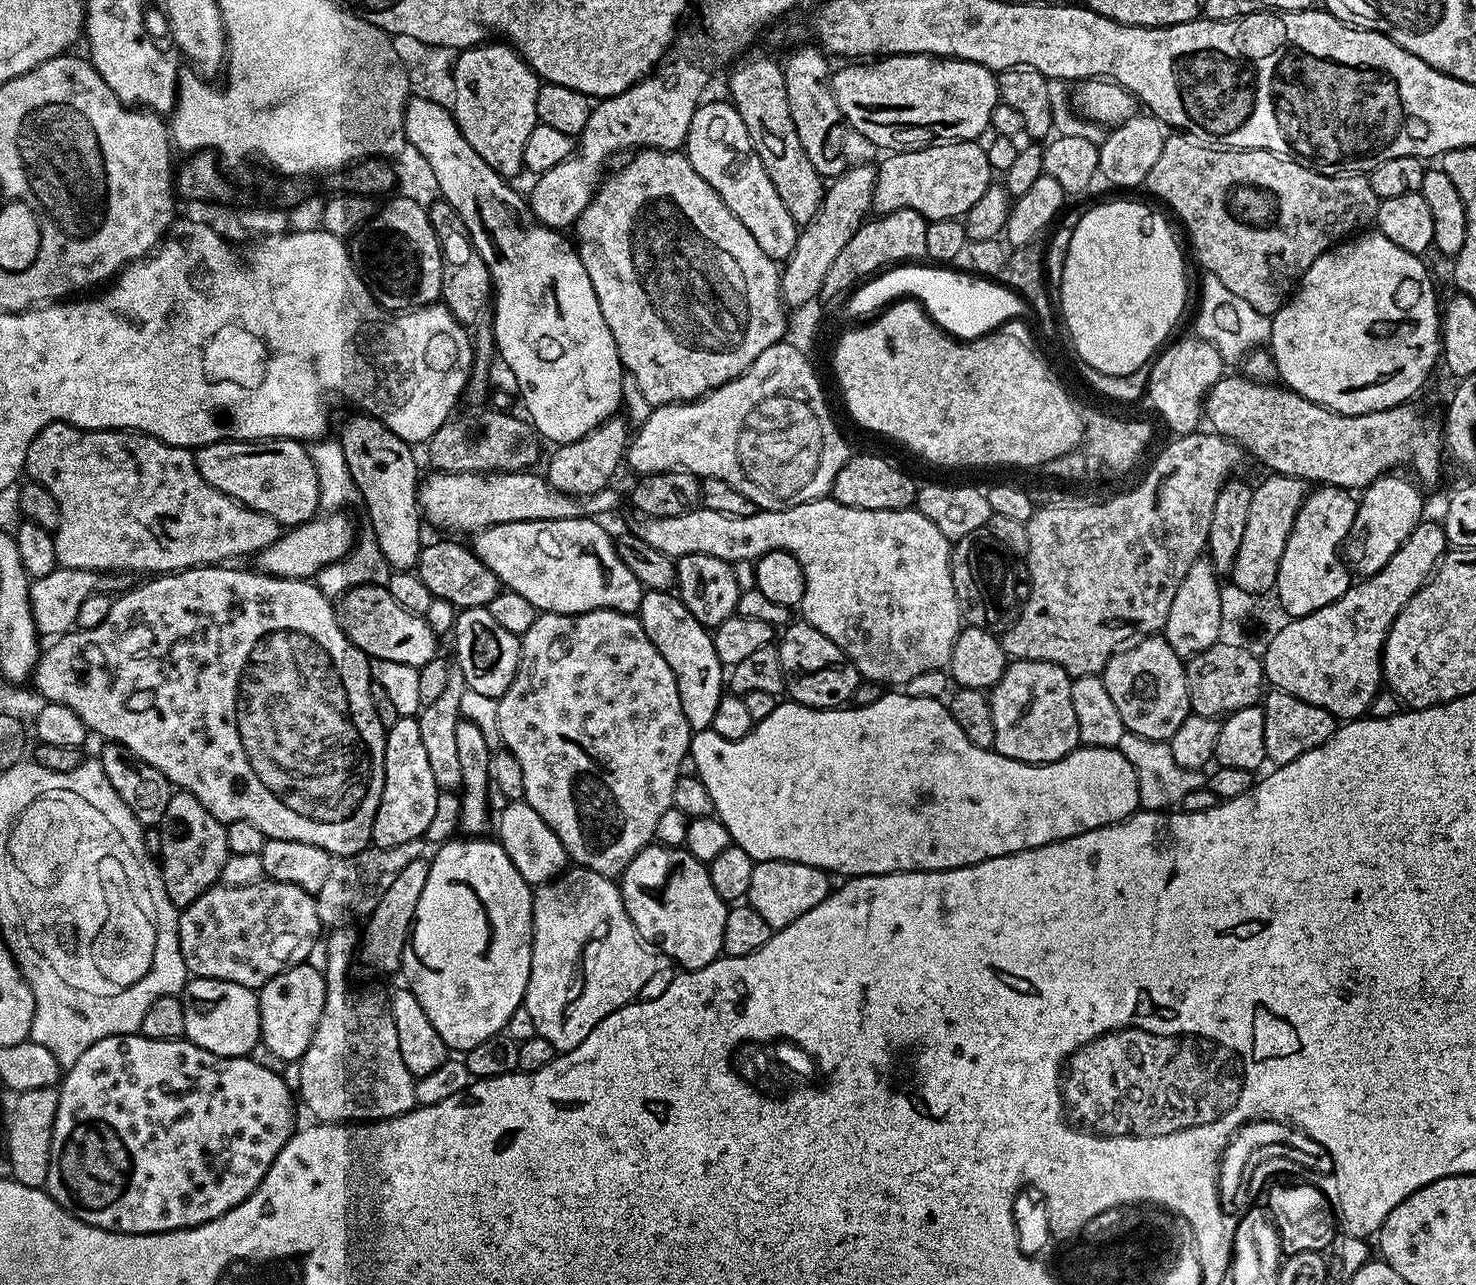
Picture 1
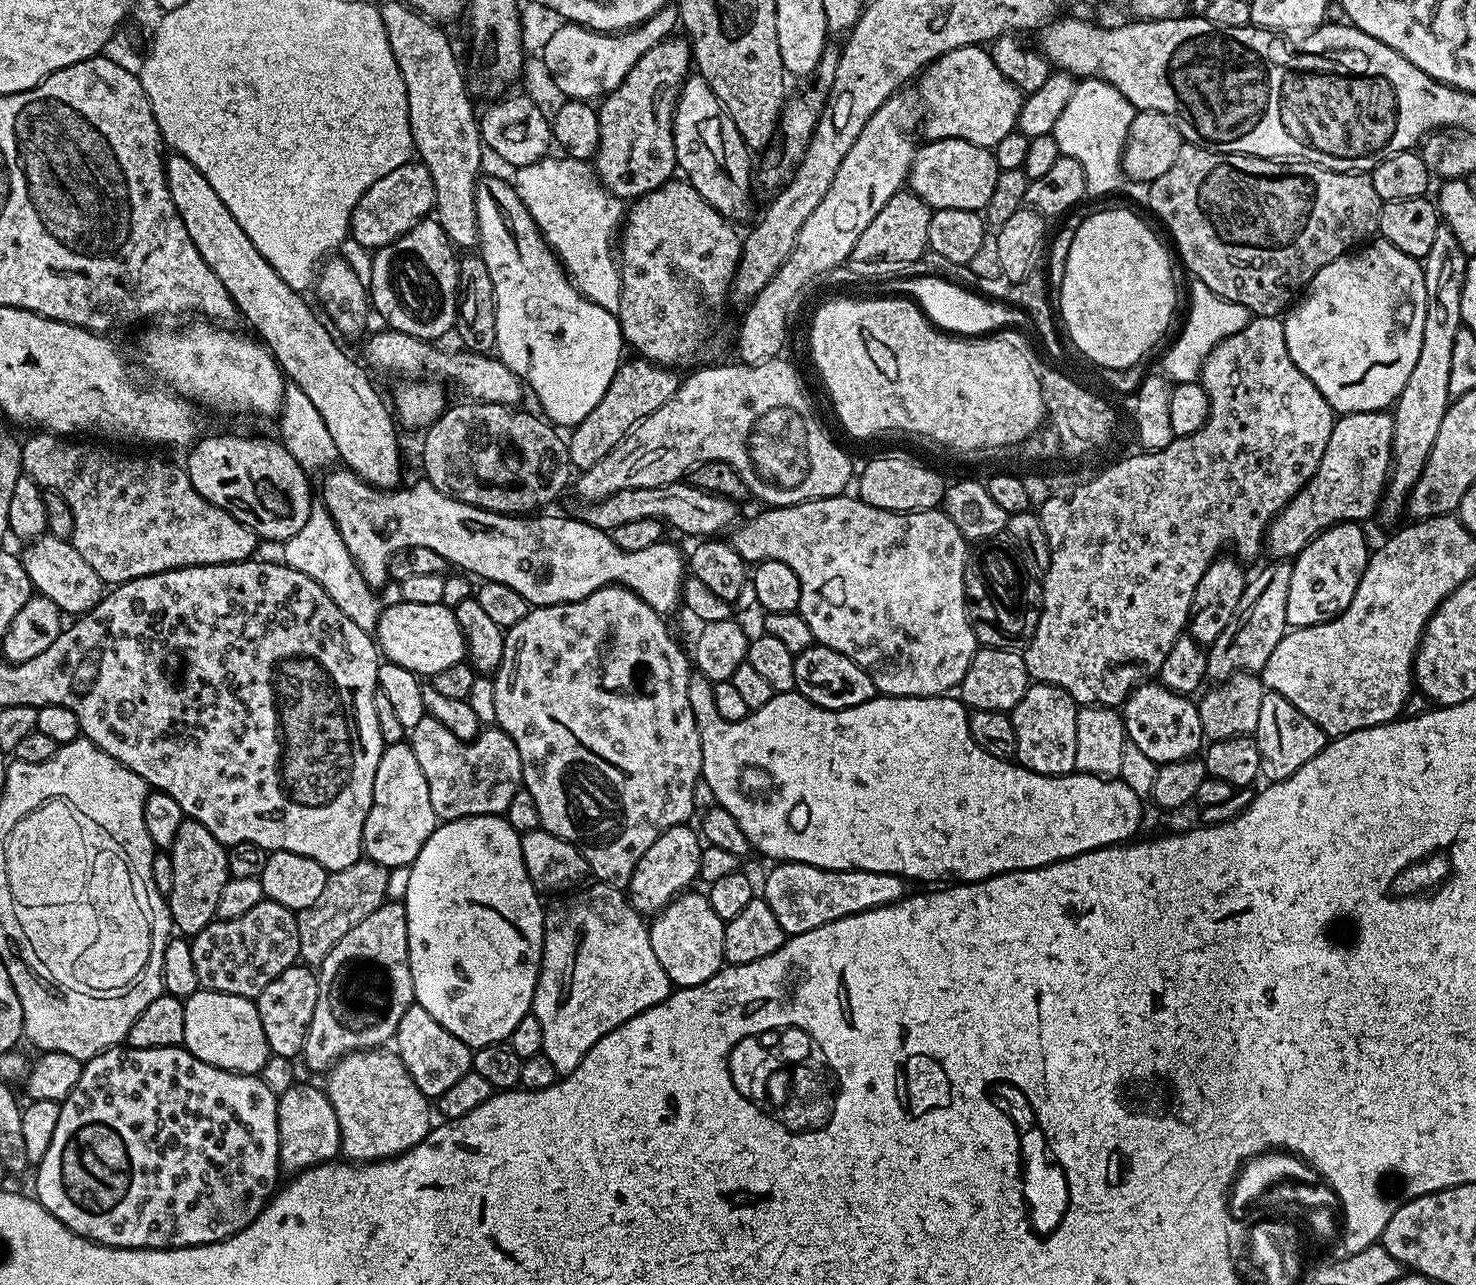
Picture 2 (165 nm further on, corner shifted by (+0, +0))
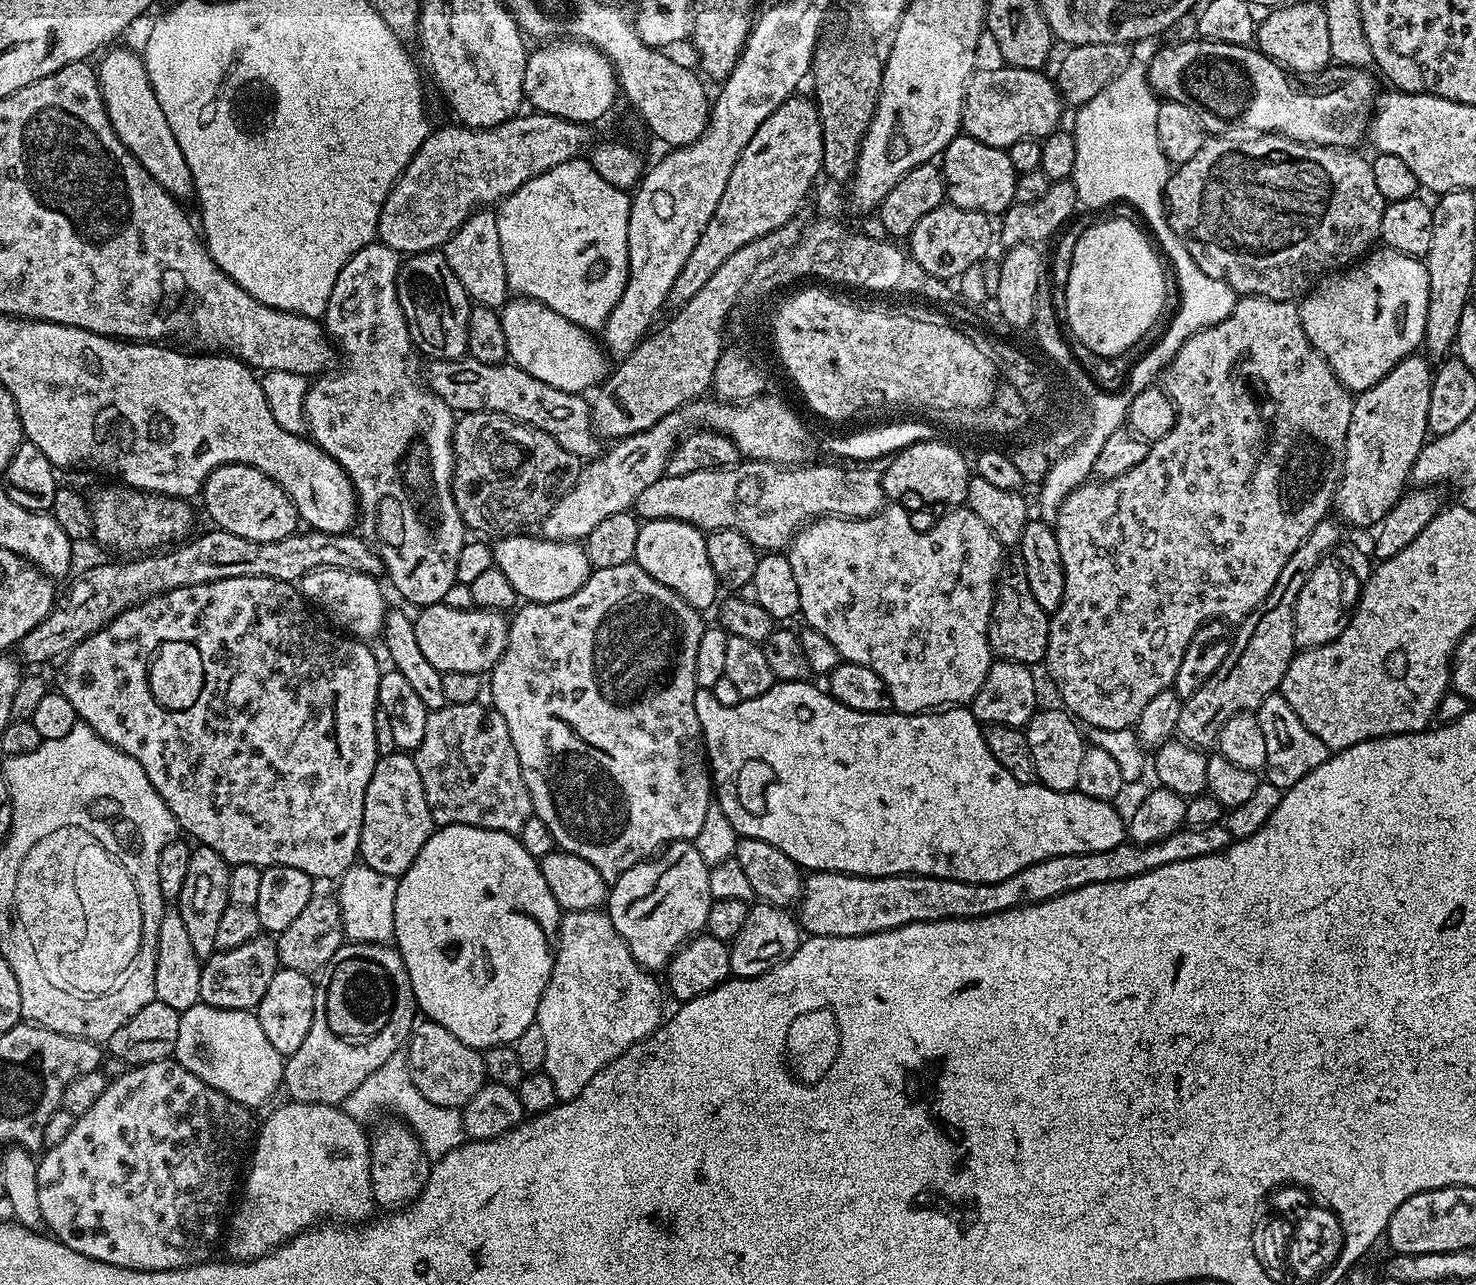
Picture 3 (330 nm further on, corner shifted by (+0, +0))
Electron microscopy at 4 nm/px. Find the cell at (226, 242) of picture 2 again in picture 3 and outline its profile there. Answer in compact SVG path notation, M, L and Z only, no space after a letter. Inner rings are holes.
M115 48L105 51L99 57L100 64L96 68L110 126L114 134L118 134L122 146L134 154L142 170L146 170L146 174L154 178L158 186L162 186L177 200L187 201L187 196L189 199L194 192L190 168L186 166L186 158L182 158L182 150L170 130L170 122L166 122L166 114L162 114L162 106L158 106L158 98L154 98L141 53L131 52L128 48Z

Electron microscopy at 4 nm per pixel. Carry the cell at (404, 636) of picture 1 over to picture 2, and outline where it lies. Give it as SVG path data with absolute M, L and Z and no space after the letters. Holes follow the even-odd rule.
M405 599L393 602L381 611L374 639L387 663L402 666L421 678L430 678L438 674L438 670L447 670L461 663L466 656L464 635L455 611L441 603L423 604Z

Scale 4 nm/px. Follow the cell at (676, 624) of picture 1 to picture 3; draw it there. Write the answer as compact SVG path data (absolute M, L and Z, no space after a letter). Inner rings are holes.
M799 680L798 682L777 682L772 685L770 690L766 690L766 694L762 694L753 700L741 700L738 706L720 706L719 702L712 699L712 689L696 689L696 713L698 714L700 729L704 735L704 746L708 754L710 775L714 785L714 796L722 806L726 818L730 818L730 826L734 826L737 837L743 838L749 836L750 838L758 838L762 842L770 842L770 846L778 846L778 850L782 850L782 854L789 856L791 860L800 865L801 869L811 870L813 872L845 872L851 876L933 876L934 878L950 878L958 882L970 882L971 884L1002 882L1002 878L1010 878L1010 874L1018 874L1018 870L1026 870L1026 866L1034 866L1034 862L1042 862L1046 858L1054 858L1062 854L1082 854L1083 852L1110 850L1114 846L1125 843L1126 820L1125 817L1120 817L1120 812L1115 808L1117 806L1115 803L1083 796L1081 792L1075 790L1071 792L1055 792L1054 790L1044 787L1044 785L1039 782L1023 784L1022 782L1018 782L1018 778L1014 778L1014 774L1010 774L1007 770L1002 770L1002 766L998 766L998 762L994 762L994 754L990 754L990 750L986 750L982 725L980 721L974 718L971 707L949 706L943 710L914 712L911 714L905 714L895 710L889 710L887 712L859 712L858 710L850 710L850 706L846 706L842 702L835 700L823 687L820 687L821 689L815 688L814 685L815 683L807 680Z

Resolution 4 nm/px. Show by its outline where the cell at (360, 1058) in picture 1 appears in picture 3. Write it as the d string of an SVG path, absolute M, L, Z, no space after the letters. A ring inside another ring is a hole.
M403 1122L384 1124L371 1137L370 1174L372 1175L372 1198L377 1209L403 1210L413 1204L422 1194L424 1183L432 1173L430 1158L424 1153L420 1139Z

